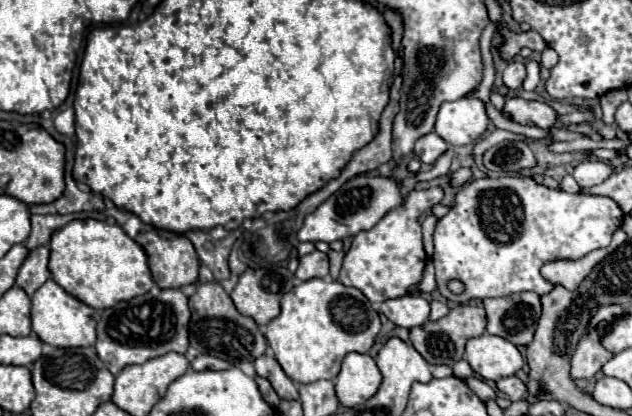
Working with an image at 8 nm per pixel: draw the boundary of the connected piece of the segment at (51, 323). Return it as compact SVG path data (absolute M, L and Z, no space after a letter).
M47 280L41 288L35 290L31 298L31 322L33 332L41 336L45 344L57 346L57 348L77 348L77 346L91 346L95 344L95 326L99 320L99 312L83 302L79 302L75 296L65 292L55 280Z

